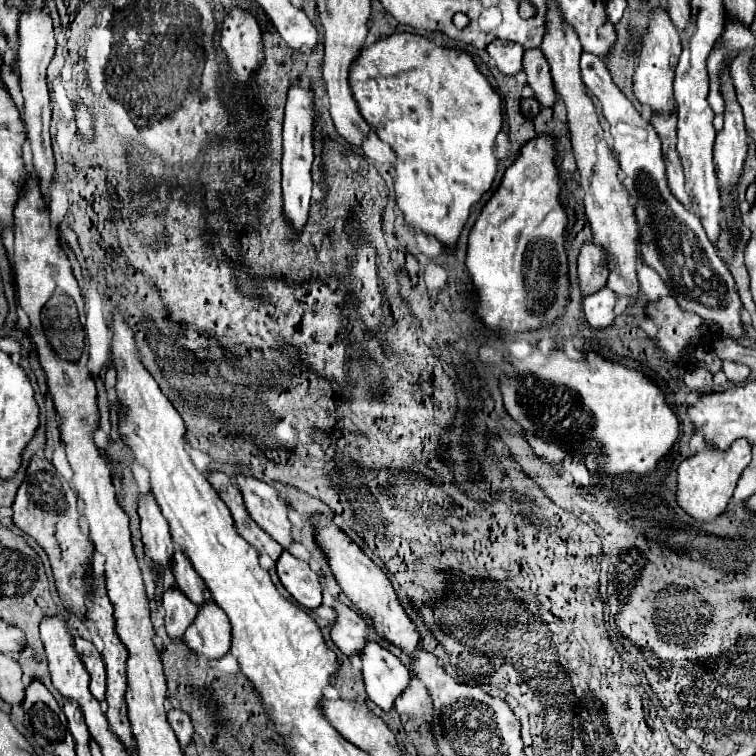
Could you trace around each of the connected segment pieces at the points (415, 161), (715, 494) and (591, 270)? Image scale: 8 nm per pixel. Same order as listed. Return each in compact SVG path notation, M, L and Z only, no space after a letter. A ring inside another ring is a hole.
M394 32L392 36L380 38L376 40L372 46L364 46L362 54L358 56L358 62L354 62L354 66L350 68L350 88L354 94L354 100L358 102L358 110L364 116L364 120L372 126L372 130L378 132L378 138L386 144L390 144L394 148L394 152L398 154L398 162L396 162L396 180L394 180L394 190L396 190L396 202L398 208L404 212L404 218L410 226L418 226L424 234L432 234L436 236L444 246L448 246L450 250L456 246L456 240L460 236L462 226L468 220L470 208L480 200L480 196L484 192L490 190L496 170L498 170L498 162L492 154L492 146L496 140L496 134L502 128L502 102L500 96L492 90L492 86L488 84L488 80L478 72L472 56L468 56L466 52L460 50L452 50L452 48L444 48L434 44L432 40L428 40L426 36L420 34L412 34L412 32Z
M746 440L734 442L726 452L704 448L702 452L684 460L678 466L678 490L676 490L678 506L696 522L716 520L724 512L728 500L732 498L736 482L748 464L750 464L750 444Z
M590 242L580 248L578 276L580 276L582 298L586 296L586 292L594 294L594 290L602 290L608 278L608 270L606 270L606 256L600 246Z

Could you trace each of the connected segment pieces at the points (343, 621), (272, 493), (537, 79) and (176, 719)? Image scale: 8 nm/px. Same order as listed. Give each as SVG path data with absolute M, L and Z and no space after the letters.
M338 600L332 602L332 608L336 612L336 622L330 630L332 642L348 656L358 654L358 650L362 650L368 638L366 622L352 608L348 608L346 604L340 604Z
M236 474L234 484L240 488L244 496L244 506L250 514L250 518L268 532L282 548L288 548L290 542L294 542L294 536L290 532L290 520L288 520L288 506L284 506L278 500L278 494L272 486L260 482L258 478Z
M540 48L524 50L522 66L528 76L528 86L534 90L534 98L542 106L554 106L556 92L554 92L554 84L550 78L550 66L548 66L542 50Z
M170 710L168 712L168 722L170 722L180 746L186 748L190 744L190 740L192 740L192 732L194 732L190 718L182 710Z

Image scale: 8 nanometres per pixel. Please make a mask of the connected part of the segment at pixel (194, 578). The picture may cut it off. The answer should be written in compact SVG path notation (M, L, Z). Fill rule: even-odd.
M176 550L176 554L174 554L174 582L178 582L178 588L198 606L206 600L212 600L202 578L198 578L196 570L190 566L190 562L188 562L186 554L182 554L182 550Z

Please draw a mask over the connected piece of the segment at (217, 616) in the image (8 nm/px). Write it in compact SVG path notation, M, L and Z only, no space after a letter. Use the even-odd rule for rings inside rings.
M206 602L188 626L184 640L196 654L204 654L208 660L220 658L230 650L230 622L214 602Z

